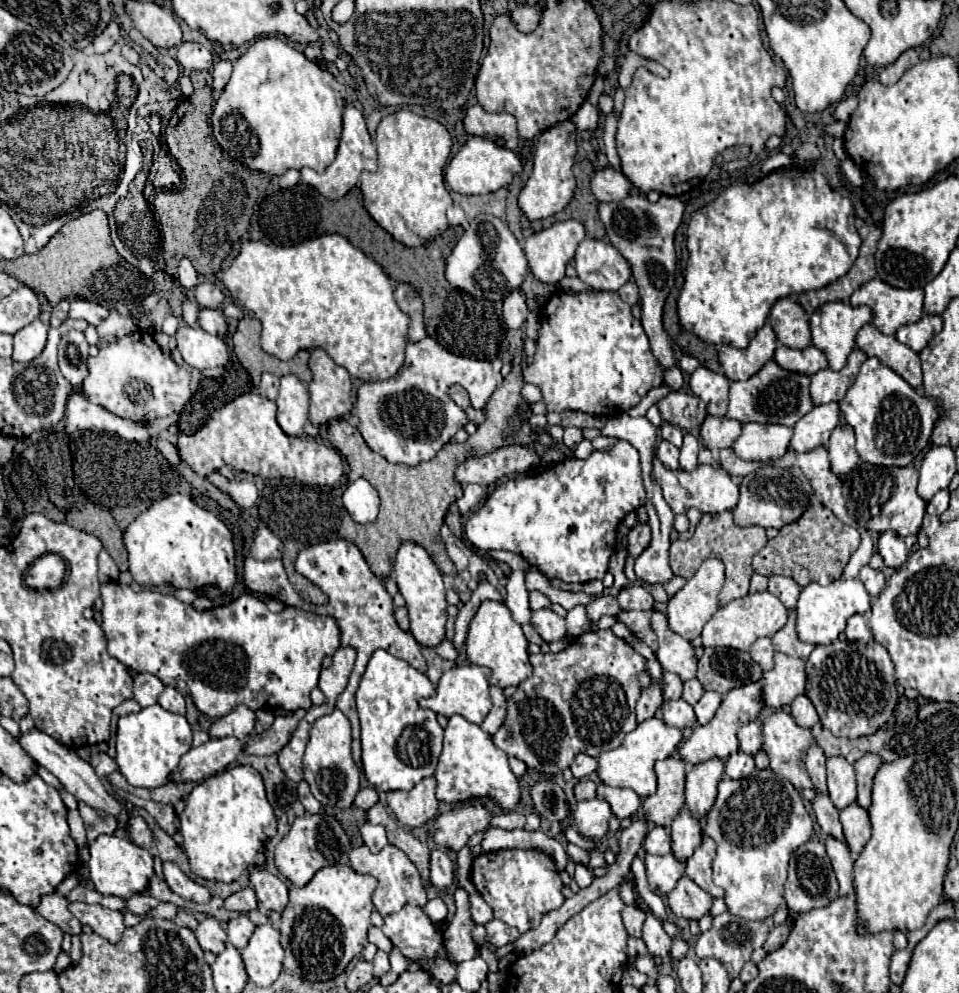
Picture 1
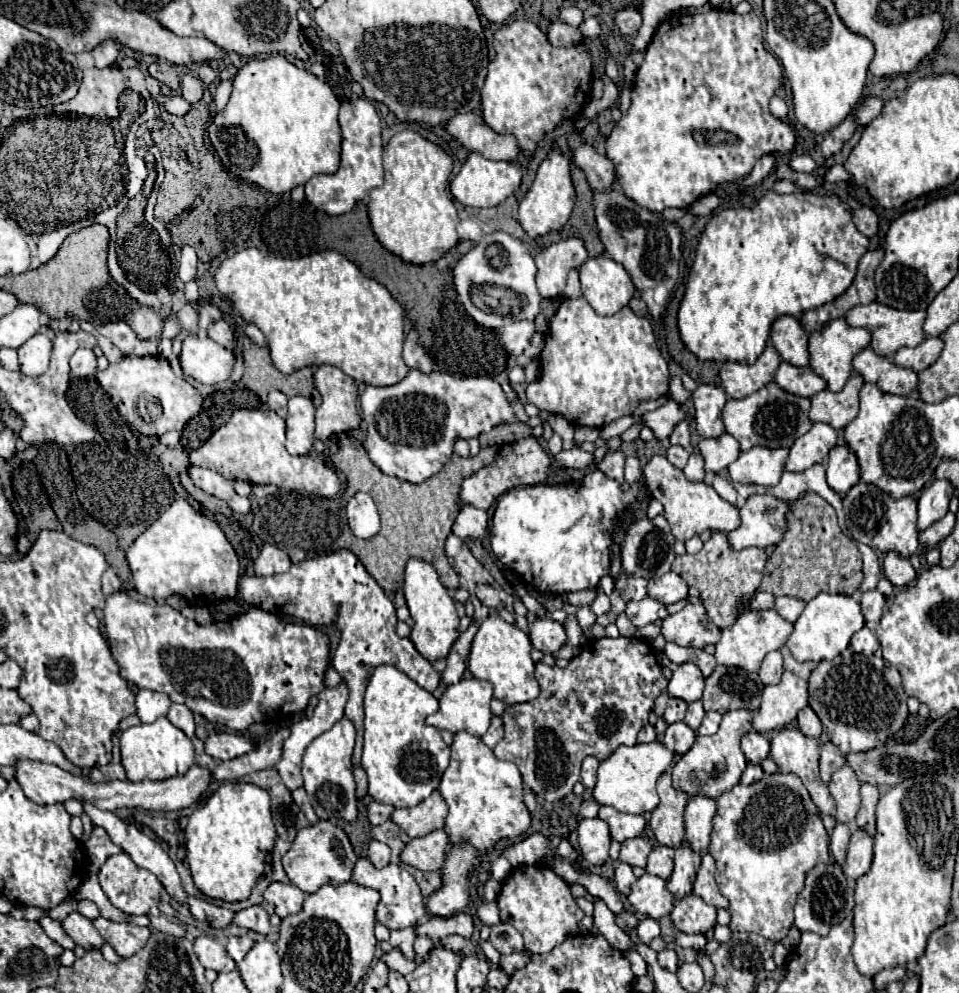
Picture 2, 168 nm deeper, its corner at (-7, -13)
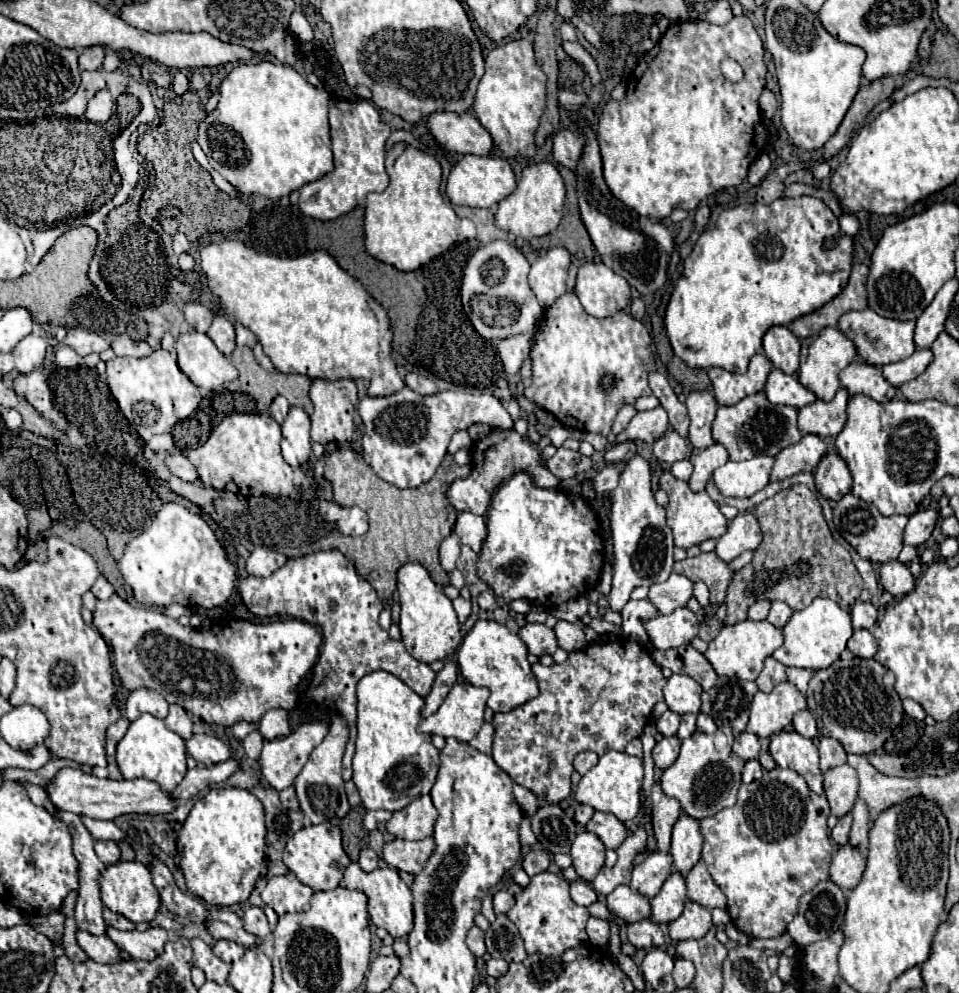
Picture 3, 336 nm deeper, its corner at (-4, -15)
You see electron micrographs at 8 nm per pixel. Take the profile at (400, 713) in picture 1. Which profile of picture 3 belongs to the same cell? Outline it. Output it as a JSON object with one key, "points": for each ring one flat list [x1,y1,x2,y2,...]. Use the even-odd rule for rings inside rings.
{"points":[[378,670,366,674,358,682,358,738,356,738,356,754,354,754,354,776,358,794,362,798,364,808,368,810,402,810,418,796,430,792,436,782,436,774,440,768,440,750,432,744,430,734,420,734,416,728,422,722,424,698,418,696,410,686,406,686,400,678,390,672]]}

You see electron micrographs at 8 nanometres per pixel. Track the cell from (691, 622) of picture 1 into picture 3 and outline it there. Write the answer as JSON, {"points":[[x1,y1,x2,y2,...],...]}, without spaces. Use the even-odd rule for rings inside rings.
{"points":[[678,608,672,614,656,616,650,620,650,624,646,624,646,630,658,650,668,650,690,644,690,640,698,636,698,626,700,622,690,608]]}

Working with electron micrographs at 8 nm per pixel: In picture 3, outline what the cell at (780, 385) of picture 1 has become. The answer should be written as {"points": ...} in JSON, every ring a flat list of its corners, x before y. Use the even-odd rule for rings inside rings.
{"points":[[764,392,746,396,734,406,718,406,712,436,716,442,724,444,730,460,748,460,754,456,776,456,790,444,796,444,802,438,798,430,798,410,794,406,778,406,768,402]]}

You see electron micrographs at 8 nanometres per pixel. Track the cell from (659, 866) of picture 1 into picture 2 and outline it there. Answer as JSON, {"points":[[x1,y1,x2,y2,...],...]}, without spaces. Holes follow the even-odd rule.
{"points":[[643,874,641,878,637,878,627,894,627,902,635,910,635,914,655,920,667,916,675,904,673,896,667,890,667,882,651,874]]}

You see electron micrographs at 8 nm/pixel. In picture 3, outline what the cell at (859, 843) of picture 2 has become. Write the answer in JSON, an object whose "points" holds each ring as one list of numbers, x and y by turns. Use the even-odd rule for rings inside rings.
{"points":[[774,768,770,772,764,772,760,780,754,780,752,784,742,784,738,790,738,800,732,808,724,808,718,814,700,820,704,836,702,860,706,862,714,882,728,898,726,910,734,926,748,938,782,936,786,932,786,926,798,912,800,896,810,892,810,888,814,888,814,884,818,884,820,880,828,878,828,866,830,866,830,880,834,880,834,884,838,884,842,890,852,890,862,878,866,870,866,858,858,848,846,844,838,848,838,852,832,858,832,842,826,826,828,816,830,816,830,806,826,796,810,792,798,772]]}

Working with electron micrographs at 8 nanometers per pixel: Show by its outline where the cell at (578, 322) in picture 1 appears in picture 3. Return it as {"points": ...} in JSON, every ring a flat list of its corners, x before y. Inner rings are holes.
{"points":[[574,292,562,294,544,314,534,346,532,346,532,386,524,388,524,396,532,400,538,408,554,414,560,424,574,430,598,432,608,436,618,410,624,404,634,404,636,398,652,394,648,386,648,374,656,372,652,338,646,326,626,312,616,312,610,318,594,318,586,314,578,296]]}

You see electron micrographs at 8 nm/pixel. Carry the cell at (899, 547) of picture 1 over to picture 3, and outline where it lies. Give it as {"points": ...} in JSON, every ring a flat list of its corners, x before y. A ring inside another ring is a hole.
{"points":[[888,560,880,568,880,584,892,596,904,596,916,586,916,580,910,574,906,564,902,564,898,560]]}

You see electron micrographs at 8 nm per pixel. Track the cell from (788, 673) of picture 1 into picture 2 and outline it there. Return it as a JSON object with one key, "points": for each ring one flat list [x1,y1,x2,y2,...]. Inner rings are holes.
{"points":[[783,672,777,686,765,686,759,712,755,712,753,728,759,734,781,730,791,724,801,708,807,706,807,682,793,672]]}

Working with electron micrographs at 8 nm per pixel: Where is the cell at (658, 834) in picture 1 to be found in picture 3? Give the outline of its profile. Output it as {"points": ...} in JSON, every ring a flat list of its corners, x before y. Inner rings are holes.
{"points":[[656,850,648,854,648,858,642,864,634,866,630,886,648,898,654,898,672,870,674,870,672,856]]}

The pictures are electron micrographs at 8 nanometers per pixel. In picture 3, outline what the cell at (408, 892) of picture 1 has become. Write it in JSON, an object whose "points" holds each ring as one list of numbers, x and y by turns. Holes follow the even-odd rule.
{"points":[[352,862,344,872,344,882,346,882,346,888,362,890,368,896,368,914,370,914,370,920,378,928,384,928,392,938,404,938,412,932,412,926,414,926,414,900,412,900,410,888,400,878,398,870,394,870,394,868,376,868,374,872,364,872,364,870,360,870,360,866,356,862]]}

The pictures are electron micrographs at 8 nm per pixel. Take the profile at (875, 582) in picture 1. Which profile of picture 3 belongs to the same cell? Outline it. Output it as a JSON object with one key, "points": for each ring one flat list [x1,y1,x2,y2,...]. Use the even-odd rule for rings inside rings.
{"points":[[856,600,854,608,850,610,850,616,852,616,852,626,856,630,860,628,866,628,870,630,874,624,876,624,876,618,878,618,878,610,872,602,862,602,862,600]]}

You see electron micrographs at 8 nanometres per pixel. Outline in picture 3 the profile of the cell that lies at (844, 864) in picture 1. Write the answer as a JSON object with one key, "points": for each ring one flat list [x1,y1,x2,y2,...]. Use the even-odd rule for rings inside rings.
{"points":[[846,814,838,820,838,824,832,828,830,836,832,840,838,844,838,846,844,846,848,842,848,836,850,836,850,828,852,828,852,816]]}

